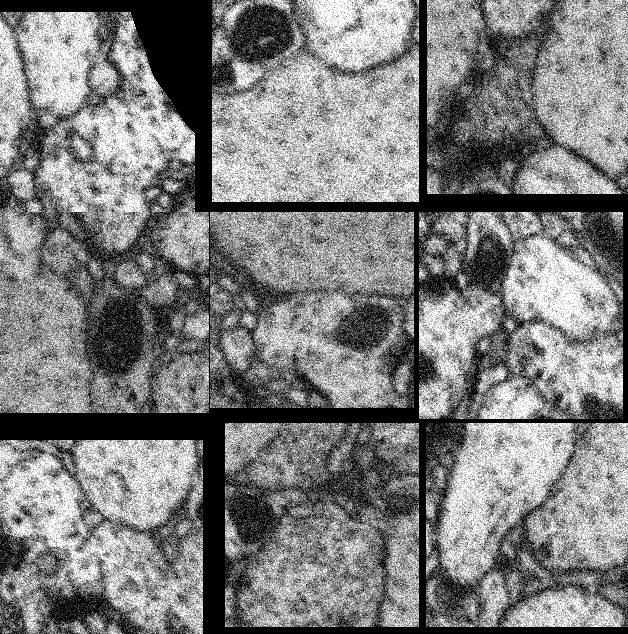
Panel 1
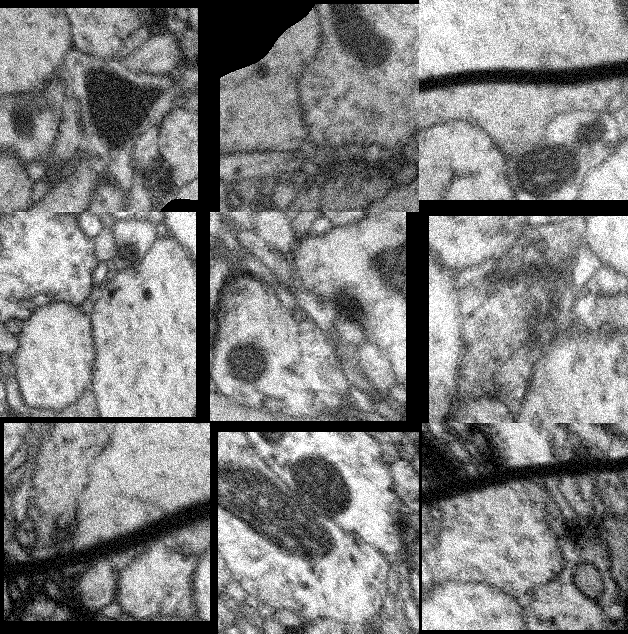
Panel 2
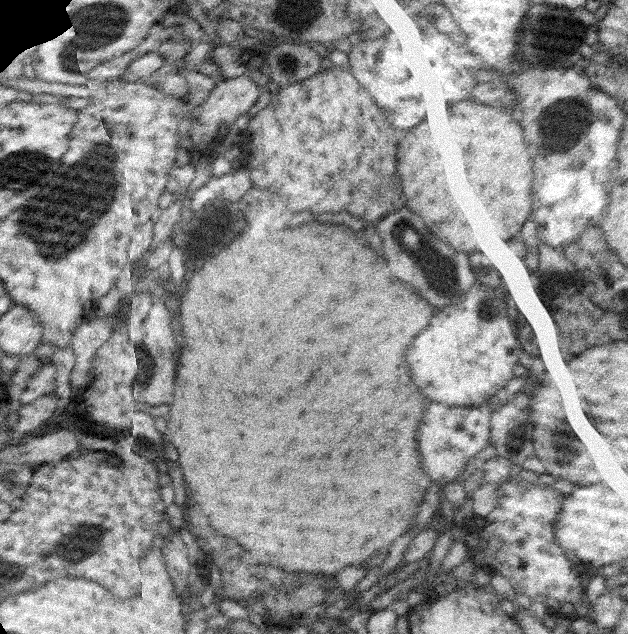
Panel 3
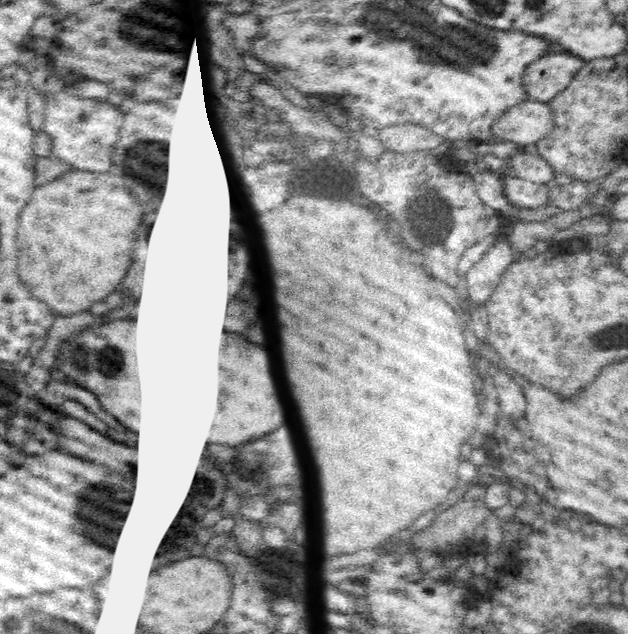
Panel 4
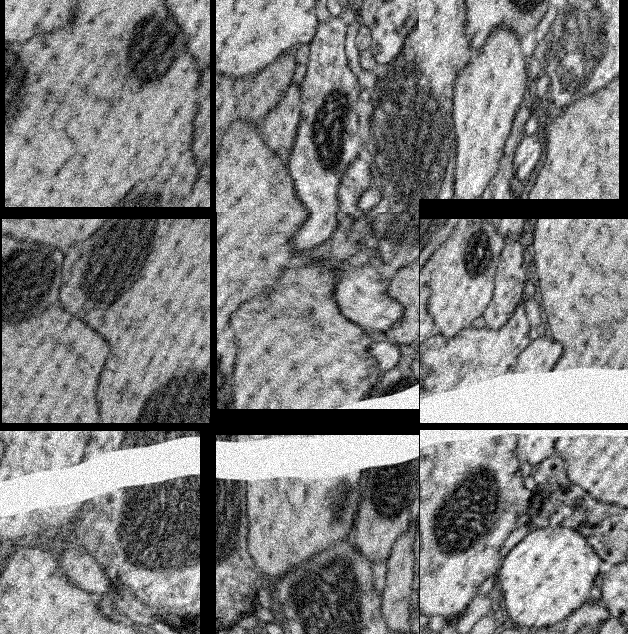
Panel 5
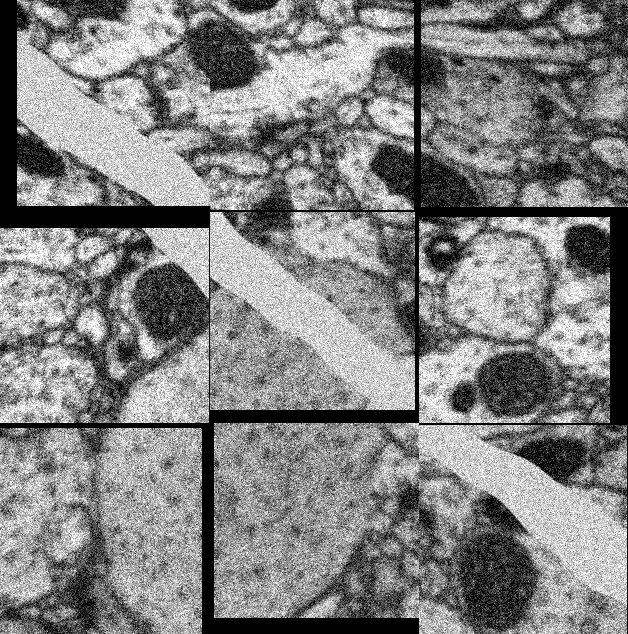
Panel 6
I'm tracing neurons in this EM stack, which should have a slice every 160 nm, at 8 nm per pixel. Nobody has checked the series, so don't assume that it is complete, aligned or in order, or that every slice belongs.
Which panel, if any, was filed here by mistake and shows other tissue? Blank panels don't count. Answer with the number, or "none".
5

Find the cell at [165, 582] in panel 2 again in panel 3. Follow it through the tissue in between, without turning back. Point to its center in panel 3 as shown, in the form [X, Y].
[449, 436]

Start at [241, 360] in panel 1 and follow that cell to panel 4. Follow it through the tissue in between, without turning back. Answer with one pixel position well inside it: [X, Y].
[403, 137]

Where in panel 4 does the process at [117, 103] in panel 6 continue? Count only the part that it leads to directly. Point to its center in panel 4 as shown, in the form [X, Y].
[543, 78]

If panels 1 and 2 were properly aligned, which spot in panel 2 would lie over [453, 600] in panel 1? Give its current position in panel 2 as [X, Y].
[116, 99]

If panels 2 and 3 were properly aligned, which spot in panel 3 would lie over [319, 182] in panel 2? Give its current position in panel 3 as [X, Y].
[199, 554]

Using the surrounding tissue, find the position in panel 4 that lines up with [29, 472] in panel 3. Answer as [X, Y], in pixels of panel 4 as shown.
[592, 253]

